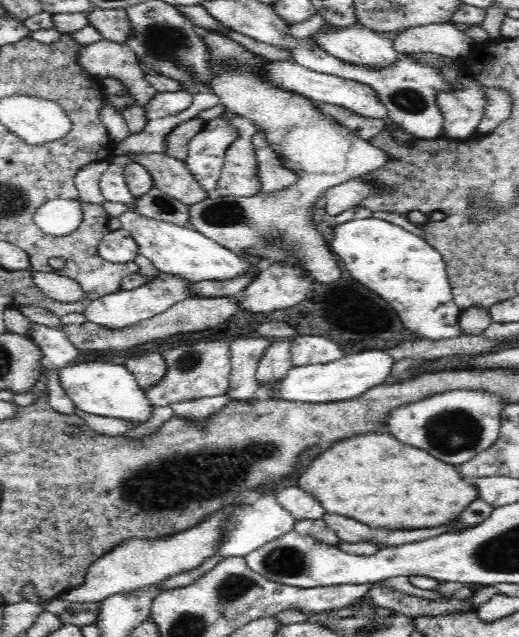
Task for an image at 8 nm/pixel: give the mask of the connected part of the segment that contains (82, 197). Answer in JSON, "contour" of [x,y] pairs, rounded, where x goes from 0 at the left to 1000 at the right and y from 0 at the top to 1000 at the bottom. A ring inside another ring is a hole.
{"contour":[[[193,251],[173,254],[166,261],[158,261],[146,273],[145,290],[152,301],[152,314],[160,319],[193,320],[202,311],[193,298],[193,279],[204,265],[212,251]]]}

